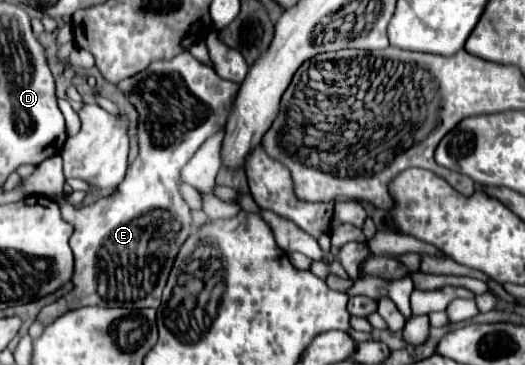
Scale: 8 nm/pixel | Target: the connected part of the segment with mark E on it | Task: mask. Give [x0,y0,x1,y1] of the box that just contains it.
[38,51,238,327]

